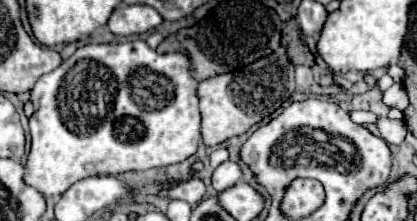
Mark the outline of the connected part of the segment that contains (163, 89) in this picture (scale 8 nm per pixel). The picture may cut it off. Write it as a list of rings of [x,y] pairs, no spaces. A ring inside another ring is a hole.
[[[144,40],[80,46],[68,60],[64,60],[54,72],[42,76],[30,90],[34,104],[34,114],[30,118],[32,148],[26,160],[24,182],[36,188],[42,196],[60,196],[74,182],[88,176],[122,174],[128,170],[148,170],[154,166],[184,162],[196,152],[200,144],[196,86],[198,82],[190,76],[188,56],[182,52],[158,54]]]

